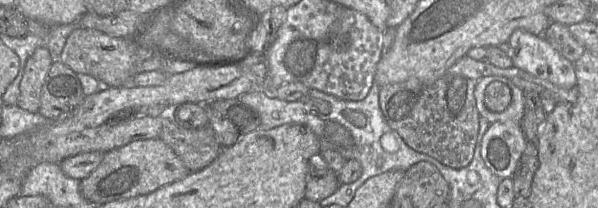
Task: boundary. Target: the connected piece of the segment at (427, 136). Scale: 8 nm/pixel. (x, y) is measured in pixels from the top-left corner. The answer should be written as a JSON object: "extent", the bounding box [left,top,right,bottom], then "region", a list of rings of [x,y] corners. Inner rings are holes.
{"extent":[379,54,578,169],"region":[[[467,54],[452,65],[445,74],[431,84],[422,84],[415,78],[405,82],[388,84],[379,89],[379,104],[387,124],[396,131],[404,142],[413,150],[426,154],[440,163],[453,169],[467,167],[474,156],[479,131],[480,114],[476,107],[475,87],[477,82],[487,76],[501,76],[512,81],[522,91],[534,91],[539,95],[548,95],[556,103],[575,102],[578,98],[578,87],[564,89],[547,80],[535,77],[517,67],[499,68],[470,58]]]}

